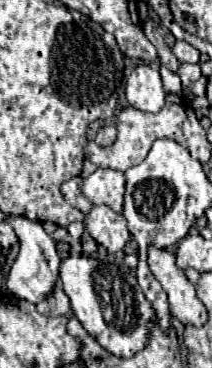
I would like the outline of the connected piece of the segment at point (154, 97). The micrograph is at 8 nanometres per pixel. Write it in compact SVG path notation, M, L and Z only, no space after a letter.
M139 65L127 79L125 95L129 105L157 113L165 105L165 91L159 77L159 69L155 65Z

